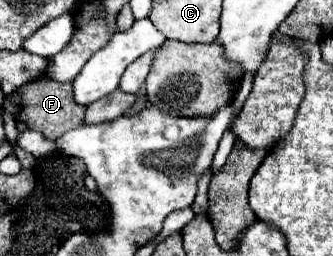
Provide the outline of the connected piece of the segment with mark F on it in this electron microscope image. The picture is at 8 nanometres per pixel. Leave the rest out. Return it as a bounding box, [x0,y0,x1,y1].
[19,77,87,139]

